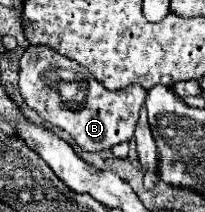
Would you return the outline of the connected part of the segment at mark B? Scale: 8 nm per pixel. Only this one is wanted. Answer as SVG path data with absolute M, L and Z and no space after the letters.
M31 45L25 49L19 61L19 93L23 101L45 119L47 125L55 125L69 133L85 151L103 151L117 143L129 141L139 119L139 109L147 99L147 91L139 89L139 85L107 91L77 61L67 59L45 45Z

